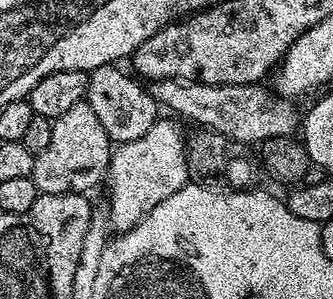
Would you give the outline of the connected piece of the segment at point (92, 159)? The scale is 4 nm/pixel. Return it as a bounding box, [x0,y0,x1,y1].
[31,100,114,194]

